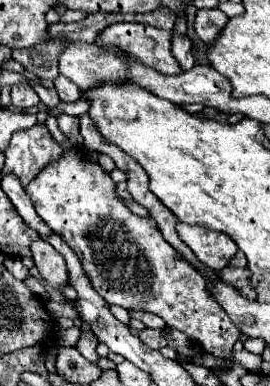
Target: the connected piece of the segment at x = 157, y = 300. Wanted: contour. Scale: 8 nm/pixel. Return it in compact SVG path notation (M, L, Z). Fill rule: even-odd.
M79 149L63 151L61 159L53 159L53 163L49 163L49 167L45 167L45 171L41 171L41 175L37 175L29 187L25 187L25 193L31 197L37 215L77 253L77 259L81 259L83 271L93 283L93 289L107 303L125 307L129 311L143 309L157 313L167 323L167 327L183 331L191 339L199 341L205 353L223 357L229 363L231 347L241 337L241 331L231 323L219 303L213 301L207 289L207 281L201 277L201 273L179 259L177 251L163 239L157 223L153 223L149 217L131 213L127 203L117 195L113 179L107 171L101 169L101 165L91 163Z

